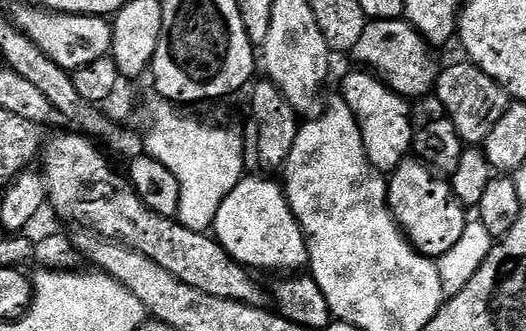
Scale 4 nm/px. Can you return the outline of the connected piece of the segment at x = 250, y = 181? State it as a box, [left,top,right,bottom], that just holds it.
[213,176,309,273]

